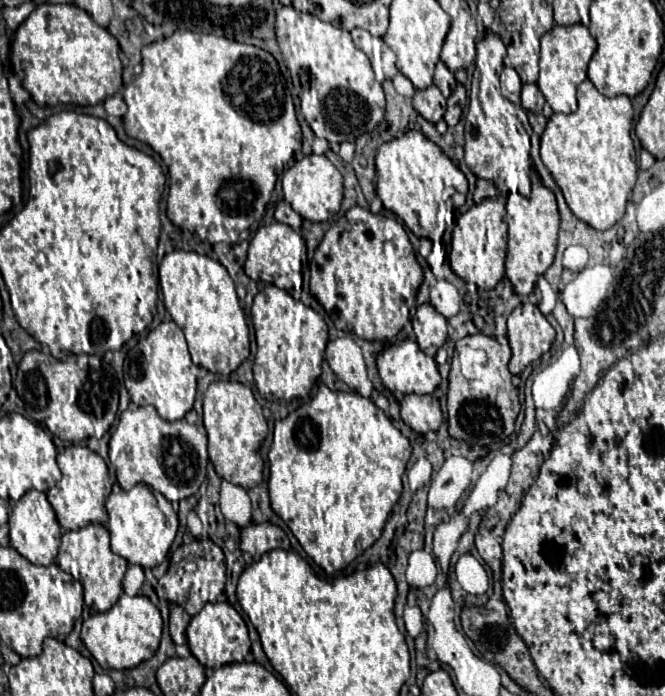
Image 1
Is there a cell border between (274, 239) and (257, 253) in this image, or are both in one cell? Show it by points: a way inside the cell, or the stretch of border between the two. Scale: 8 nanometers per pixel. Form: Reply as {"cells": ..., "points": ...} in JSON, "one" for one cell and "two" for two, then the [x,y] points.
{"cells":"one","points":[[265,247]]}

